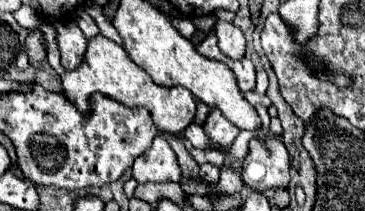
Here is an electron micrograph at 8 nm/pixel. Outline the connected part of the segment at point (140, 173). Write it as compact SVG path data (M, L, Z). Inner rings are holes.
M157 134L151 148L145 150L133 164L133 178L139 184L145 182L179 182L181 168L177 156L167 144L163 134Z

